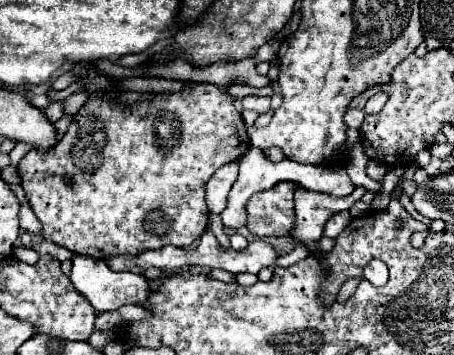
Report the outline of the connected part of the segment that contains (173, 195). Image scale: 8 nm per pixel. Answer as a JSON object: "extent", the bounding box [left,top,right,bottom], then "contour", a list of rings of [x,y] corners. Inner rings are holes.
{"extent":[18,68,248,260],"contour":[[[86,68],[86,74],[82,74],[80,82],[84,82],[84,90],[88,94],[88,100],[82,104],[82,108],[74,114],[72,124],[68,128],[68,132],[64,134],[64,138],[58,142],[58,146],[54,146],[54,150],[48,150],[46,154],[34,154],[34,150],[30,150],[18,164],[18,172],[22,176],[22,188],[26,192],[26,198],[34,210],[34,214],[38,216],[38,220],[44,226],[42,236],[68,248],[74,254],[84,254],[84,256],[92,256],[98,260],[108,260],[112,256],[118,254],[142,254],[146,250],[154,250],[154,248],[162,248],[162,246],[178,246],[178,248],[188,248],[192,242],[196,242],[202,232],[208,226],[208,208],[206,208],[206,198],[204,198],[204,186],[210,180],[210,176],[224,164],[240,160],[242,154],[248,150],[248,136],[246,136],[246,126],[242,122],[240,112],[234,108],[234,98],[226,92],[226,86],[216,86],[216,84],[206,84],[206,82],[188,82],[180,92],[170,92],[170,98],[156,94],[150,100],[140,100],[134,104],[122,104],[116,100],[114,92],[114,80],[110,80],[104,74],[98,74],[96,70]],[[64,174],[74,176],[76,186],[66,186],[64,184]]]}

